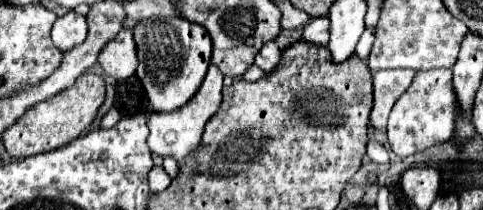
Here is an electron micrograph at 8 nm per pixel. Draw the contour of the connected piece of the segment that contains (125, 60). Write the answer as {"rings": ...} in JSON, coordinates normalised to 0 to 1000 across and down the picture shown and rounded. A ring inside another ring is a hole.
{"rings":[[[253,143],[224,219],[215,219],[215,238],[207,248],[203,305],[232,371],[261,381],[277,362],[286,276],[282,276],[282,210],[273,190],[273,152]]]}

